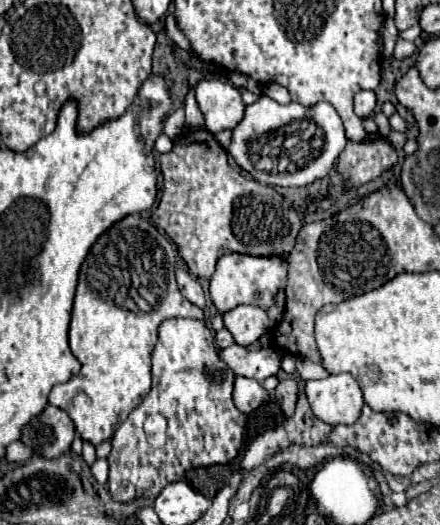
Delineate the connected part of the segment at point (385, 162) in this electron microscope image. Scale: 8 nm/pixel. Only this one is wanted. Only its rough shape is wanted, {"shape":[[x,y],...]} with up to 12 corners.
{"shape":[[383,138],[347,142],[339,174],[355,186],[391,170],[395,148]]}

